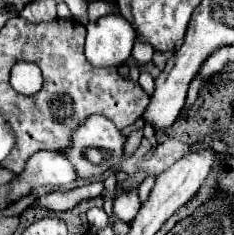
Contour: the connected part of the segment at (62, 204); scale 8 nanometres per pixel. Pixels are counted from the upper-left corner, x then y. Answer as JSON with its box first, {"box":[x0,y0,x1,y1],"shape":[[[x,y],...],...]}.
{"box":[37,181,105,211],"shape":[[[95,181],[95,183],[87,183],[87,185],[75,187],[71,191],[65,191],[65,193],[55,191],[55,193],[43,195],[43,197],[39,197],[37,205],[43,205],[43,207],[53,209],[53,211],[67,211],[67,209],[73,209],[83,199],[103,195],[103,189],[105,189],[103,182]]]}

